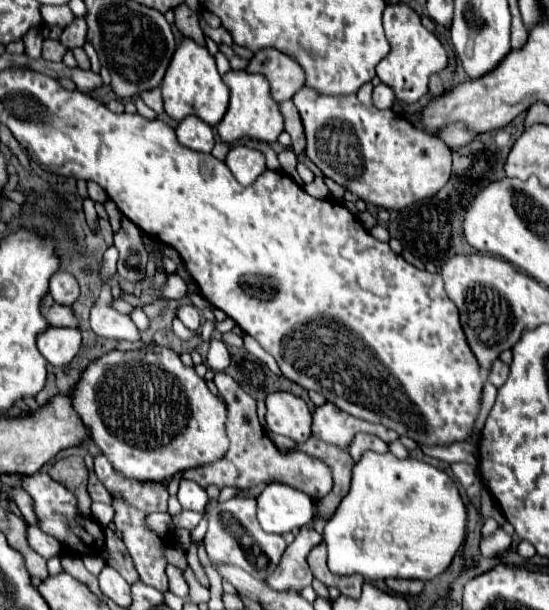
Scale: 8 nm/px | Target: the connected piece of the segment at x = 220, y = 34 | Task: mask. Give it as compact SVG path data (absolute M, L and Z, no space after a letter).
M200 16L199 22L204 35L211 38L218 46L220 44L226 44L229 46L233 44L231 35L222 26L219 28L211 28L208 24L206 24L202 16Z

